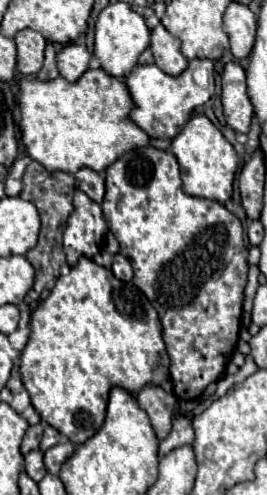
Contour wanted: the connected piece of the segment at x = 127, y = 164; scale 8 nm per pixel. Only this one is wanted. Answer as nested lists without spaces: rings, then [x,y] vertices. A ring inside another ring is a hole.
[[[141,147],[125,153],[107,169],[107,191],[103,217],[121,245],[121,255],[129,257],[135,277],[133,283],[147,295],[159,311],[163,339],[171,359],[171,383],[179,401],[195,401],[207,385],[225,375],[225,367],[239,339],[239,321],[249,273],[249,249],[243,243],[241,221],[221,203],[185,195],[181,189],[179,163],[169,151]]]

